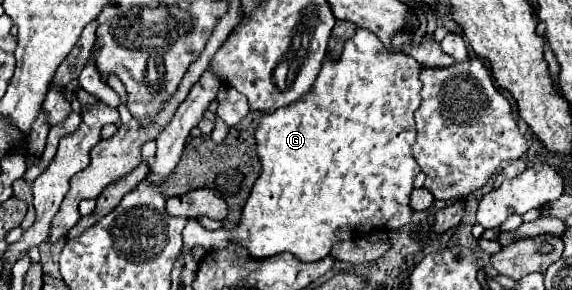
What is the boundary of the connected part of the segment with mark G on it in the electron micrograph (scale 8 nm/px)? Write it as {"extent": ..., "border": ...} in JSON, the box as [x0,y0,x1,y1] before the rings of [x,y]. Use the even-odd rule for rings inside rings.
{"extent":[184,29,422,263],"border":[[[358,29],[354,37],[344,43],[340,61],[324,59],[308,99],[300,99],[300,103],[262,117],[256,129],[262,173],[242,209],[240,223],[230,230],[222,227],[208,231],[200,227],[196,219],[190,219],[184,229],[184,255],[197,245],[224,249],[230,243],[240,243],[252,259],[266,259],[288,251],[302,263],[310,263],[330,255],[332,245],[338,241],[368,237],[376,231],[408,225],[414,215],[410,193],[414,189],[414,177],[420,173],[412,153],[412,145],[416,143],[414,111],[420,107],[422,89],[418,79],[420,69],[416,59],[390,53],[372,31]]]}

